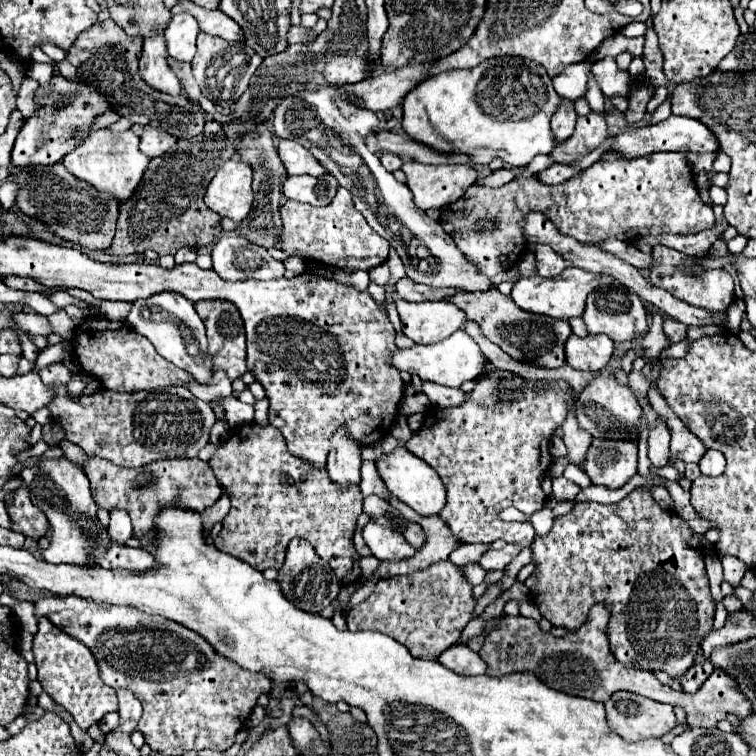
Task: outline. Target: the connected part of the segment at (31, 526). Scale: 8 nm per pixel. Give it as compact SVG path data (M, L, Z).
M19 488L17 494L13 496L13 502L9 504L7 508L11 520L13 520L13 526L11 530L15 532L21 532L25 536L31 536L31 538L41 538L47 534L47 518L45 514L41 514L41 510L37 510L31 500L29 500L29 492L25 488Z

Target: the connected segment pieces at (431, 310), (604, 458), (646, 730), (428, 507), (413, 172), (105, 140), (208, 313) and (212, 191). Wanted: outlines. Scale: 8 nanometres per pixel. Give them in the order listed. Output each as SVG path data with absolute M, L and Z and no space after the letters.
M395 294L395 306L397 312L401 316L401 326L403 326L403 334L409 336L413 342L417 344L435 344L441 342L445 338L449 338L455 330L463 328L465 324L465 312L461 308L457 308L455 304L441 300L441 302L421 302L421 304L411 304L401 300Z
M595 438L581 470L587 472L593 484L621 488L637 474L637 442Z
M619 690L605 702L607 722L613 732L617 732L627 742L637 742L643 738L659 738L675 728L675 712L671 704L661 704L657 700L651 700L641 694Z
M397 446L391 454L381 456L377 460L377 470L379 470L379 476L385 482L387 490L393 496L397 496L401 502L405 502L409 508L413 508L417 514L429 518L429 516L435 516L443 510L445 500L447 500L447 492L445 492L441 478L435 474L435 470L427 462L413 456L403 446Z
M405 160L401 170L407 176L407 186L413 202L421 210L441 208L453 204L477 180L473 166L425 166L421 162Z
M97 130L81 146L63 156L61 162L75 178L89 182L93 188L101 192L111 194L113 200L117 200L117 204L123 204L125 200L131 198L149 166L149 158L139 150L139 138L131 130L119 134Z
M213 300L213 302L197 302L195 310L197 310L199 318L205 320L207 340L209 340L209 354L211 354L211 360L213 360L213 372L223 370L229 376L231 382L241 378L247 372L247 364L245 364L245 328L243 328L241 316L235 310L235 306L231 302Z
M227 160L209 182L205 204L219 216L241 222L253 206L251 168L241 160Z

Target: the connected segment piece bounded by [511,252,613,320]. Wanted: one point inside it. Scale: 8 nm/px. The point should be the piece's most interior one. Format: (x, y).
(563, 297)

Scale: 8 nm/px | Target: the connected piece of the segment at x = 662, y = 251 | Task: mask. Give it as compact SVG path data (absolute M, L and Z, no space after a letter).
M653 246L653 264L651 264L651 284L659 286L663 290L669 290L675 298L697 306L697 308L705 308L705 310L717 310L717 312L725 312L731 302L733 302L733 278L729 272L725 270L705 270L703 274L693 274L689 272L695 266L697 258L687 256L683 252L677 252L673 248L667 246Z

